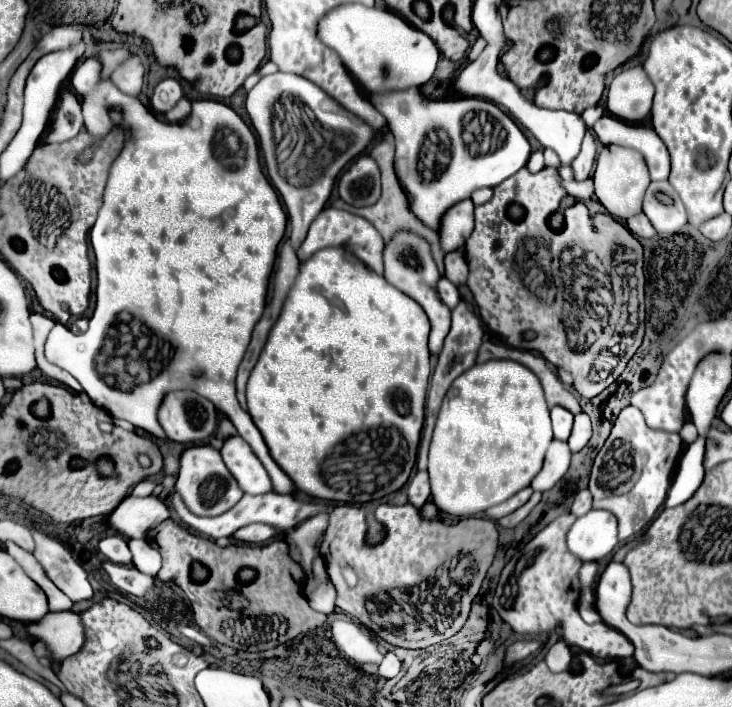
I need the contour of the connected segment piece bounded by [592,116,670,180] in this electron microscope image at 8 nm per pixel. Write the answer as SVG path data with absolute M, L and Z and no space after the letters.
M602 116L594 124L594 134L596 138L604 144L616 144L616 146L626 146L642 152L650 178L652 180L666 180L670 174L670 160L668 160L668 150L664 148L664 142L652 128L646 126L634 126L634 124L624 124L622 120L616 120L614 116Z

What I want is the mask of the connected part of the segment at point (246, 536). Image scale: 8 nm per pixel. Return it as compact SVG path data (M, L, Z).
M250 524L250 526L240 528L234 534L236 540L248 542L248 544L264 544L274 536L278 536L278 530L274 526L268 526L268 524Z

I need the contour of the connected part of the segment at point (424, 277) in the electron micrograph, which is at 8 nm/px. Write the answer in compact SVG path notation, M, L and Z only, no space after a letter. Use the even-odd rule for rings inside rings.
M398 232L384 250L384 278L392 286L402 290L406 296L416 300L422 306L422 310L428 314L431 326L430 352L438 356L442 350L444 338L448 336L448 330L450 330L450 308L438 298L436 280L440 278L440 272L436 264L432 264L432 254L428 252L428 244L424 244L424 240L420 240L420 236L416 234Z

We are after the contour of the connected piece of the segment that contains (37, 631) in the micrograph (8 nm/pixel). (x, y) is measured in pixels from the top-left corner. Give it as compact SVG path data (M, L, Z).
M48 612L38 622L26 626L30 638L40 640L48 652L51 662L61 663L80 652L84 646L84 626L76 612Z

